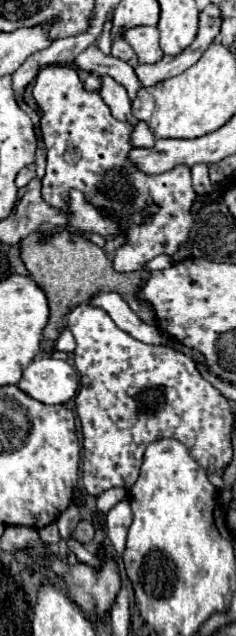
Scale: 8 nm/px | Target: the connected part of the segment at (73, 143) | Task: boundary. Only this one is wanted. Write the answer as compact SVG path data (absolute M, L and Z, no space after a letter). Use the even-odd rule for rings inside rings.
M46 66L40 70L34 82L34 98L40 110L44 110L40 130L48 148L46 174L42 178L44 202L64 210L68 190L78 188L86 194L88 202L118 220L128 238L128 244L118 248L112 260L118 272L142 270L154 256L172 256L178 252L192 228L190 208L196 192L192 188L190 168L178 166L158 176L148 176L136 170L136 166L128 162L128 152L132 150L128 140L134 126L116 120L98 92L84 90L74 68ZM150 196L160 206L160 212L148 222L142 216L142 208L150 204Z

